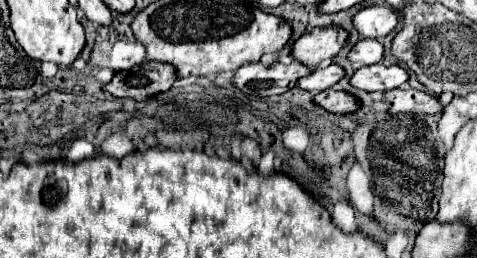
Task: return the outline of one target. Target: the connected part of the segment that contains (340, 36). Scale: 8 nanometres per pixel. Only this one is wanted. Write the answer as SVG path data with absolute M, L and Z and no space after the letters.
M336 26L314 28L312 32L300 36L294 42L292 56L310 68L316 68L322 60L334 58L340 52L340 48L346 44L346 40L348 40L348 32L344 28L336 28Z

